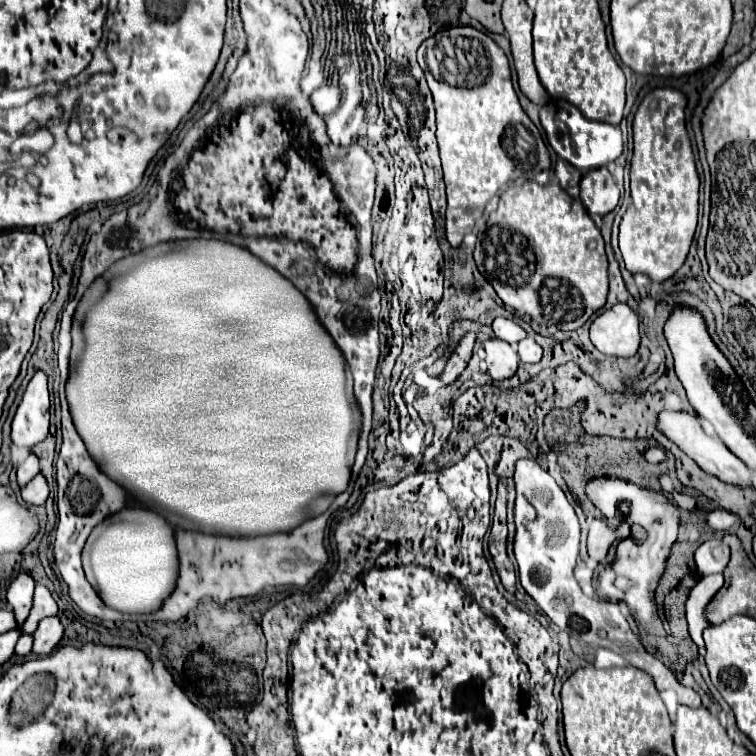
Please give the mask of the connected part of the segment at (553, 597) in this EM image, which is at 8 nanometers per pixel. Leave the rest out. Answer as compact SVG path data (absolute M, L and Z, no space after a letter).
M523 458L517 462L515 486L517 486L515 558L519 564L519 578L525 592L543 608L543 612L561 630L569 628L571 636L583 640L585 644L603 646L603 648L597 648L593 666L611 668L611 666L625 666L629 662L631 666L637 666L639 670L645 670L649 676L653 676L657 690L671 688L679 694L683 686L677 682L673 672L663 662L659 662L655 656L645 652L639 638L631 632L627 618L621 614L619 604L609 602L609 600L589 598L579 588L573 576L575 560L579 556L579 520L565 492L535 460L529 460L529 458Z

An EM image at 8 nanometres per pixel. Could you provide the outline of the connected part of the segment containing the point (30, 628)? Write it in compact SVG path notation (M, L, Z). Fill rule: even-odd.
M37 584L35 586L35 594L33 594L31 614L27 616L27 620L23 624L23 634L33 634L39 620L43 620L47 616L55 616L55 614L57 614L57 604L55 604L51 592L45 586Z

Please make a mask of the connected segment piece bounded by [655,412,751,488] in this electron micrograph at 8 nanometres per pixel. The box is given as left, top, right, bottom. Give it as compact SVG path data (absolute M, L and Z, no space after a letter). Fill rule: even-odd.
M659 412L655 428L659 434L669 438L677 448L681 448L681 452L685 452L689 458L693 458L705 472L715 474L719 480L737 484L741 488L751 486L751 474L745 468L745 464L731 450L727 450L727 446L719 438L715 438L711 432L707 432L705 426L695 416L683 414L683 412Z

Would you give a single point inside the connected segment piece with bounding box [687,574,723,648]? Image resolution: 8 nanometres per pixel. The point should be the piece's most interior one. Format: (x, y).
(706, 588)

